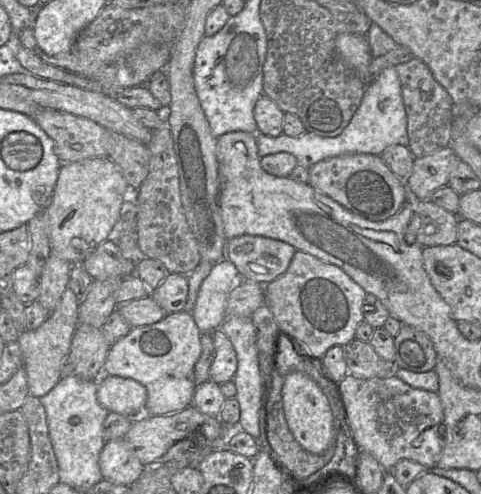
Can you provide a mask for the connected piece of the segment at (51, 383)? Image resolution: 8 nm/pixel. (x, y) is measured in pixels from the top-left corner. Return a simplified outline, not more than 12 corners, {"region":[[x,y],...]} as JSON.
{"region":[[66,288],[36,329],[24,329],[22,353],[30,395],[61,379],[79,324],[79,303]]}

